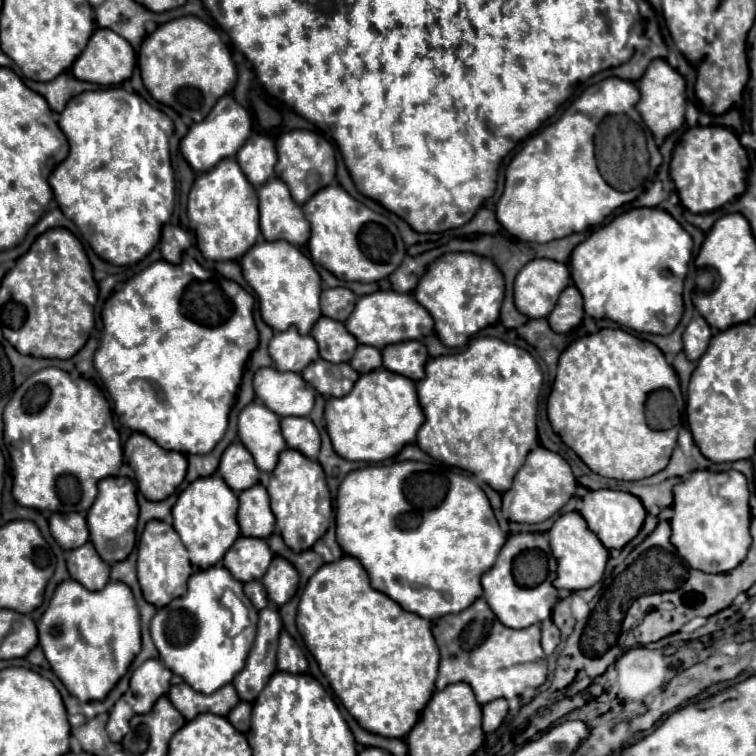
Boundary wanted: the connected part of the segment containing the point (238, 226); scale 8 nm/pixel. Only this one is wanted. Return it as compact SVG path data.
M225 158L219 166L199 174L189 192L189 226L195 226L197 246L209 260L239 260L259 238L259 208L255 188L239 170L235 158Z

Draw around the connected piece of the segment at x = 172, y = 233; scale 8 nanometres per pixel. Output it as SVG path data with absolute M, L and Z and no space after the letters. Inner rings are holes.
M166 224L162 229L160 252L163 260L171 264L179 264L185 251L192 245L188 230L178 225Z

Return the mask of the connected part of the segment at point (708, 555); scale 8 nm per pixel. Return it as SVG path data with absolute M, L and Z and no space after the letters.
M695 470L673 488L675 502L671 518L671 544L691 568L707 574L733 570L737 564L743 562L751 546L747 480L737 470L727 470L725 474L727 478L721 484L709 486L709 470Z

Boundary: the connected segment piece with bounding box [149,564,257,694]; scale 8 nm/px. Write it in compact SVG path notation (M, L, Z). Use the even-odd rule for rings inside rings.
M215 564L207 570L197 570L189 578L187 594L159 608L151 620L149 630L163 664L173 674L181 676L193 690L199 690L201 694L213 694L215 690L219 690L219 686L225 686L235 678L239 670L243 670L243 662L249 654L251 642L254 641L256 627L257 610L245 596L243 584L231 578L223 564ZM227 588L231 588L245 602L251 616L251 626L247 628L247 632L241 632L235 638L227 636L227 628L231 626L231 612L219 604L219 598Z

